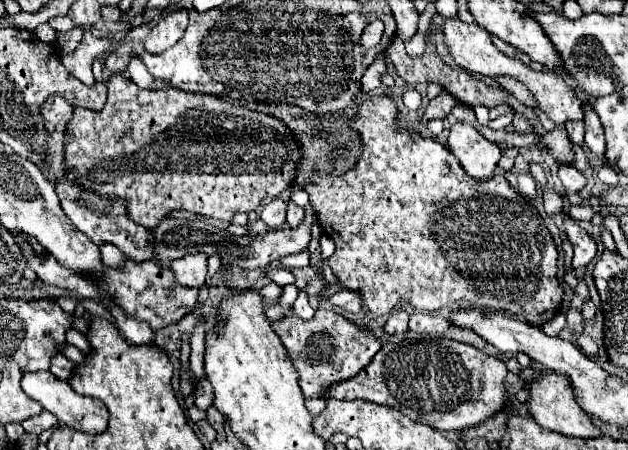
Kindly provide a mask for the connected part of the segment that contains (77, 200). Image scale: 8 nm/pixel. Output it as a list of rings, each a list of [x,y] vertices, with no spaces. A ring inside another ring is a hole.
[[[66,177],[56,185],[56,193],[58,193],[62,209],[64,209],[66,217],[72,221],[72,225],[76,229],[80,229],[84,235],[88,235],[98,247],[104,243],[112,243],[128,259],[132,259],[136,263],[142,263],[142,261],[148,261],[154,257],[154,255],[150,255],[150,251],[146,251],[146,239],[150,239],[150,229],[136,225],[134,221],[130,221],[126,217],[126,203],[106,201],[92,191],[86,191],[82,187],[74,187],[72,181],[68,181]]]

